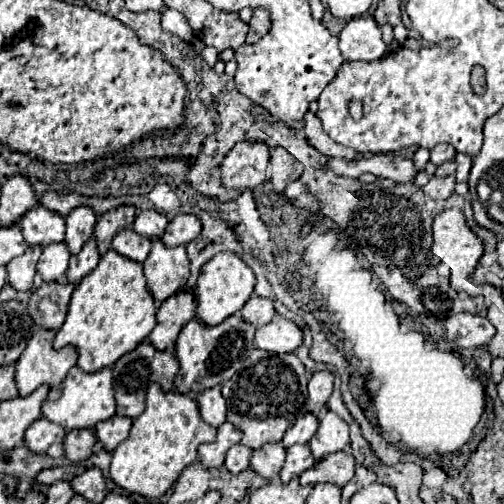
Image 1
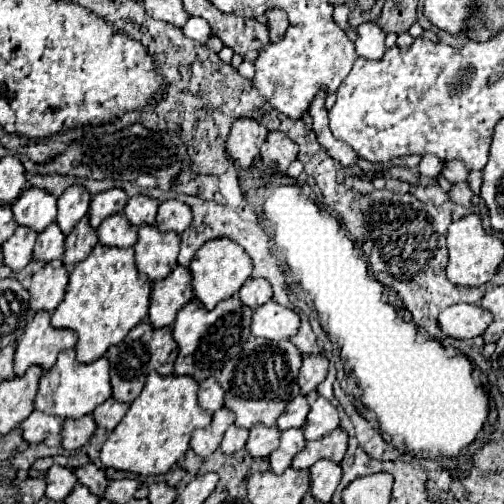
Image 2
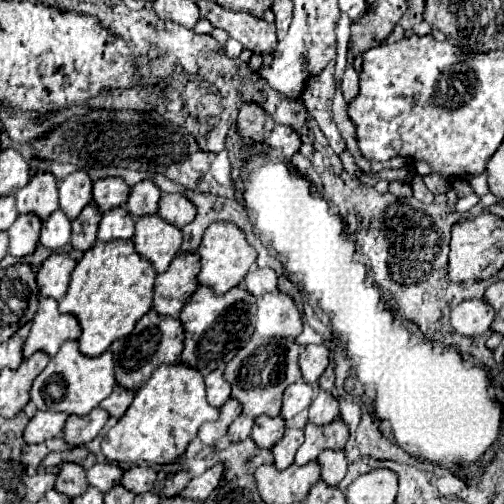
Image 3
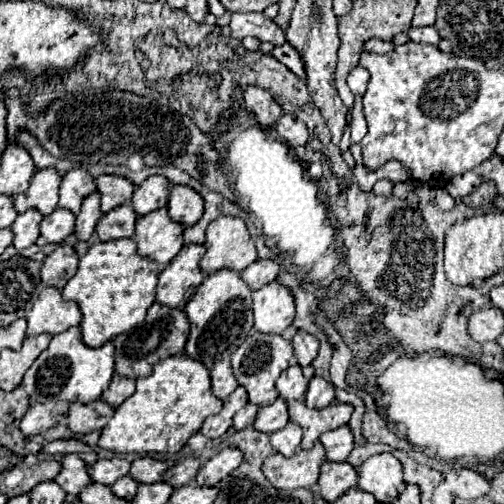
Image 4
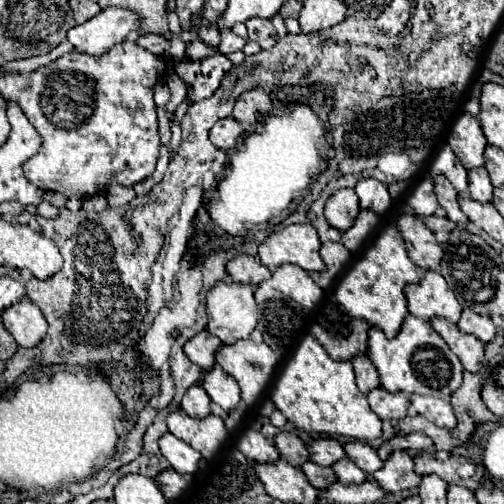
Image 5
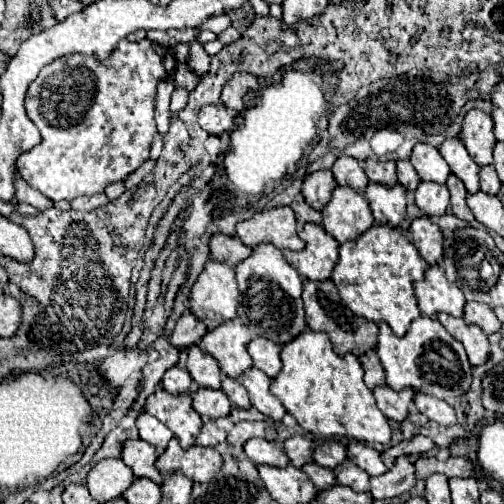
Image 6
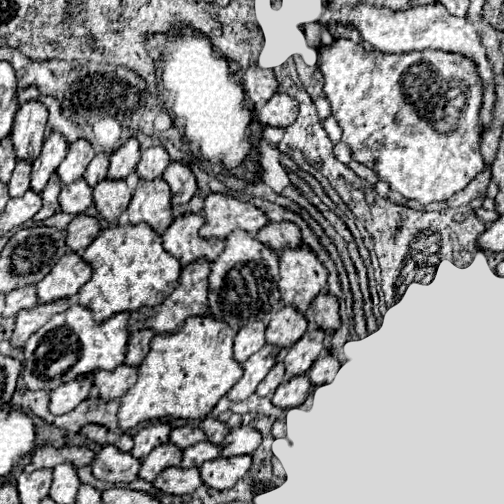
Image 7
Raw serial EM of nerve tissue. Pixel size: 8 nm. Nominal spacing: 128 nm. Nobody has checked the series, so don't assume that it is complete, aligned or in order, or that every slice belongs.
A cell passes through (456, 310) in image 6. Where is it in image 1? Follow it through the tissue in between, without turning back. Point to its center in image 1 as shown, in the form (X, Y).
(41, 365)

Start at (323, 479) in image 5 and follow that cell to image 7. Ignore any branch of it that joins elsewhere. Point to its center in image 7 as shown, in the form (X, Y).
(204, 452)

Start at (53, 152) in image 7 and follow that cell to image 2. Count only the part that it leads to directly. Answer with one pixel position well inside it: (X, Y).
(36, 208)

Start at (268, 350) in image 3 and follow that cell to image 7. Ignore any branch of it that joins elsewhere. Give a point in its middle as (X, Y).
(287, 327)

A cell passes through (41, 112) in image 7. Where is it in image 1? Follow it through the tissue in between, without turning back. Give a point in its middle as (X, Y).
(18, 196)

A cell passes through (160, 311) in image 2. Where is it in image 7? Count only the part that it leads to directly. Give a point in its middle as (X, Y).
(183, 240)

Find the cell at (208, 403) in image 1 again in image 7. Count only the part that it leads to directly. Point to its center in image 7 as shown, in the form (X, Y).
(250, 340)

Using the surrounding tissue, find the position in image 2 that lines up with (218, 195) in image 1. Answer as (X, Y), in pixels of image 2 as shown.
(208, 188)

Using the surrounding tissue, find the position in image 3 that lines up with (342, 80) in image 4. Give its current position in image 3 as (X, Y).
(341, 81)

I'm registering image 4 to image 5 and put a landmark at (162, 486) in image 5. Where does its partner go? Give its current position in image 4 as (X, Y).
(365, 461)

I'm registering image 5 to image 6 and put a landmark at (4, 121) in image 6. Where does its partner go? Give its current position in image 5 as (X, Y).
(9, 124)

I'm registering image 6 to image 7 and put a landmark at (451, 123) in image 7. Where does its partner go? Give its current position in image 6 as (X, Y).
(49, 123)

